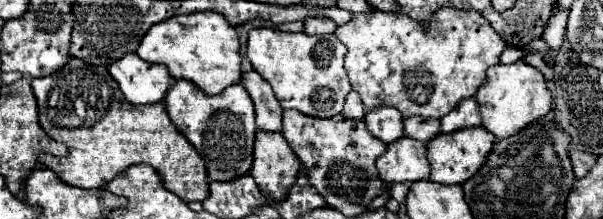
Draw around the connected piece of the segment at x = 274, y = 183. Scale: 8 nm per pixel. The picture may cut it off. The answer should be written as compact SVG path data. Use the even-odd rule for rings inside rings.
M257 130L251 174L265 196L271 196L271 200L281 200L287 192L285 188L297 180L299 164L301 162L281 132Z

